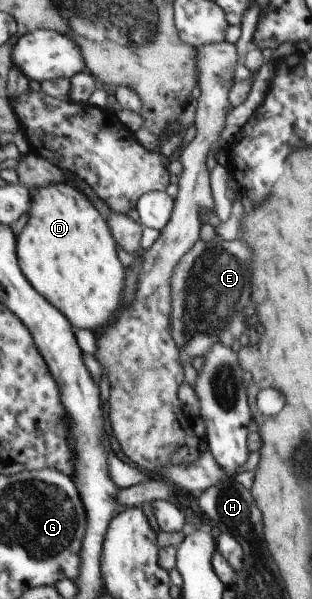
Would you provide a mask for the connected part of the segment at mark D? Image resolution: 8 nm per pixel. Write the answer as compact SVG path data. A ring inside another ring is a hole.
M49 184L37 188L32 194L29 222L18 236L17 256L25 278L37 288L75 329L87 329L100 333L111 317L120 312L123 288L125 288L125 266L119 260L119 245L112 234L112 228L101 212L93 206L87 194L73 188L70 184Z

